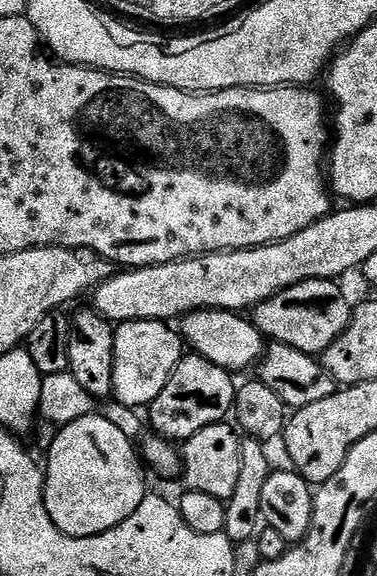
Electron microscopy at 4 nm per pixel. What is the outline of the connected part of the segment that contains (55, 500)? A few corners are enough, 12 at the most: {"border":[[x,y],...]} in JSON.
{"border":[[105,414],[58,429],[43,497],[66,536],[148,499],[136,445]]}

